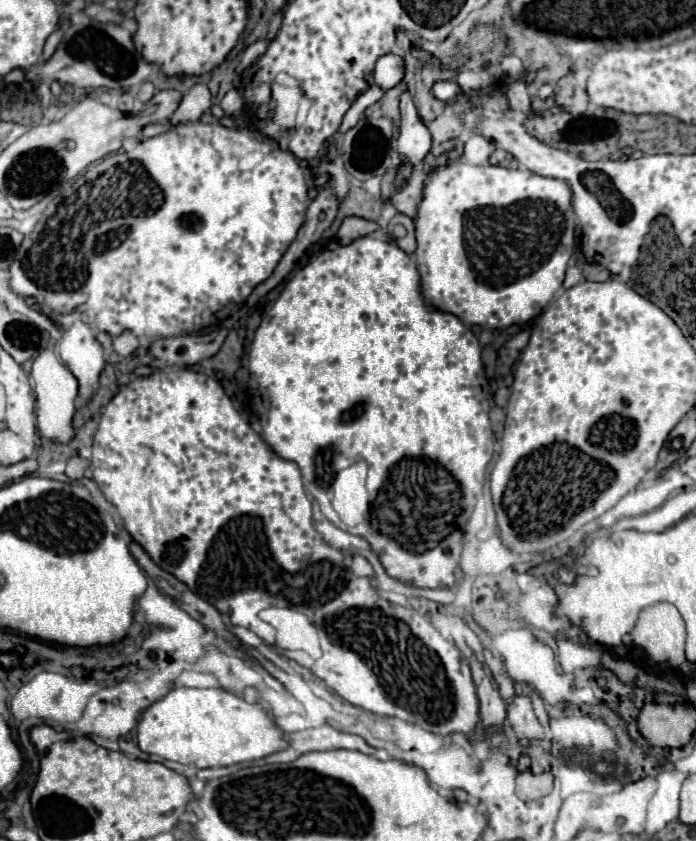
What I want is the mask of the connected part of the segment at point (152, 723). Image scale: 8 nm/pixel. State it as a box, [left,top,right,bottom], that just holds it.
[138,688,288,768]

